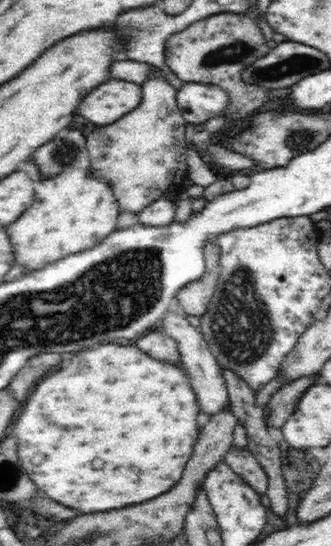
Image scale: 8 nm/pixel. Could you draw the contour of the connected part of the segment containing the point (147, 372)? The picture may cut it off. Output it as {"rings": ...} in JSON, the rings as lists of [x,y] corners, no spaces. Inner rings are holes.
{"rings":[[[96,345],[94,349],[88,349],[84,353],[74,355],[68,365],[64,369],[60,369],[58,373],[46,377],[44,381],[40,381],[36,385],[36,389],[32,391],[32,395],[26,399],[26,407],[22,407],[20,415],[16,417],[16,439],[18,439],[18,457],[22,461],[24,471],[32,477],[32,481],[54,501],[78,509],[82,513],[94,513],[94,511],[108,511],[108,509],[120,509],[126,505],[134,505],[134,503],[144,503],[148,499],[154,499],[162,493],[166,493],[168,489],[172,489],[176,485],[176,481],[180,481],[182,477],[182,469],[186,467],[190,455],[199,438],[201,432],[202,411],[199,403],[196,401],[197,395],[194,395],[188,375],[172,365],[172,363],[164,363],[164,361],[156,361],[150,355],[142,353],[136,347],[126,347],[126,345]]]}

